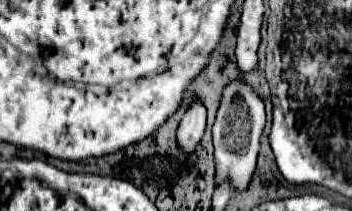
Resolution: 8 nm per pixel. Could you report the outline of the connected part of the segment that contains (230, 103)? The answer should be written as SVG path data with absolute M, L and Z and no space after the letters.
M244 79L230 81L220 99L220 107L216 113L216 121L212 127L214 139L214 159L216 159L216 177L214 183L228 183L232 193L242 193L248 189L252 175L256 171L256 159L260 151L260 137L266 125L266 109L262 97L252 89L252 85Z

